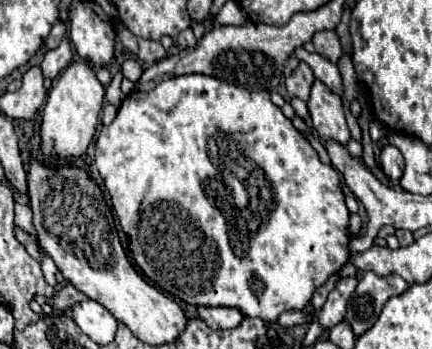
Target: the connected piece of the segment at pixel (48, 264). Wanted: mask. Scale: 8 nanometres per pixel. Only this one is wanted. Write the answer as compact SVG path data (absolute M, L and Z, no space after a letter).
M46 256L43 258L41 263L41 269L43 272L43 275L45 277L45 280L54 287L57 283L56 281L56 272L58 271L54 261L49 257Z

